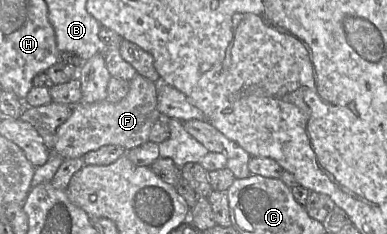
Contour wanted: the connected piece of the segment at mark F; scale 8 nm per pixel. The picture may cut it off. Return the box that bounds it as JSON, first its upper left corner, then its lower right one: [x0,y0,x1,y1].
[54,72,163,159]

